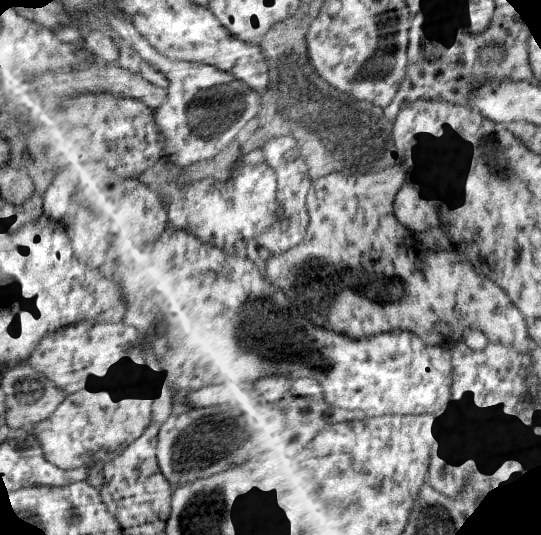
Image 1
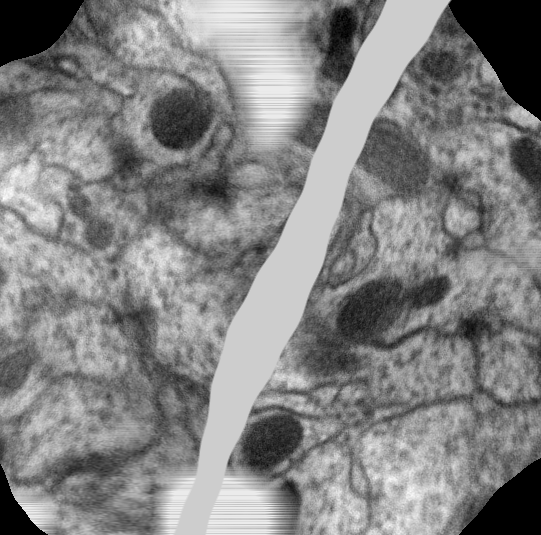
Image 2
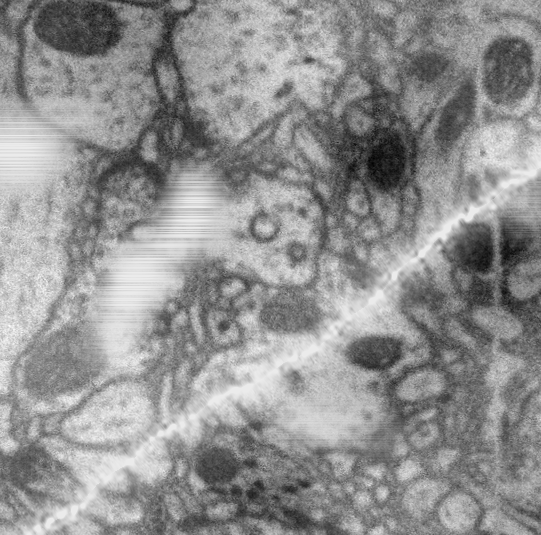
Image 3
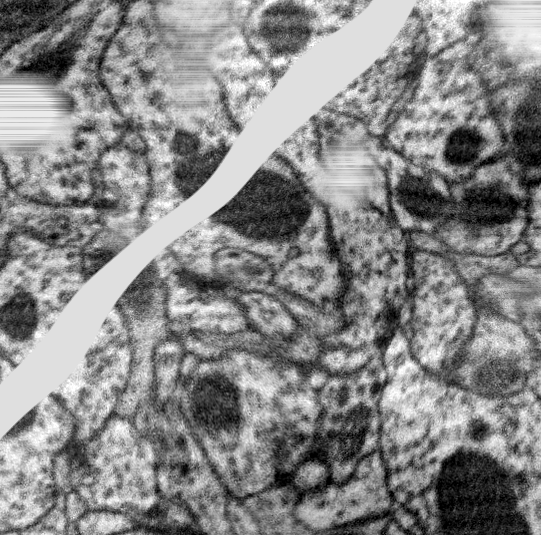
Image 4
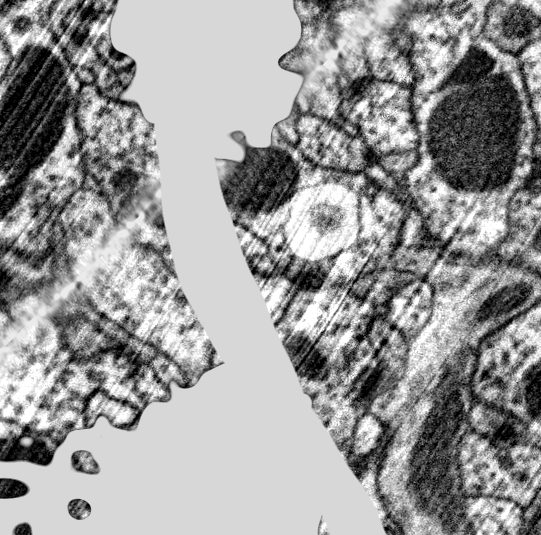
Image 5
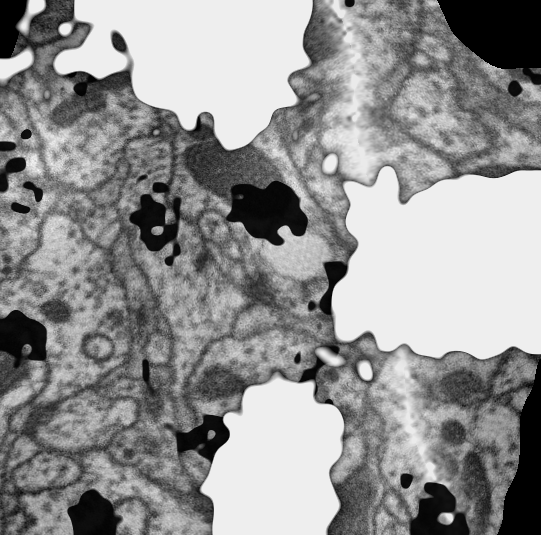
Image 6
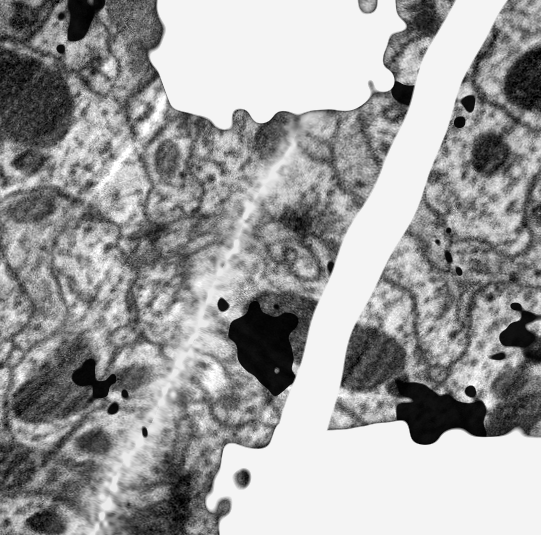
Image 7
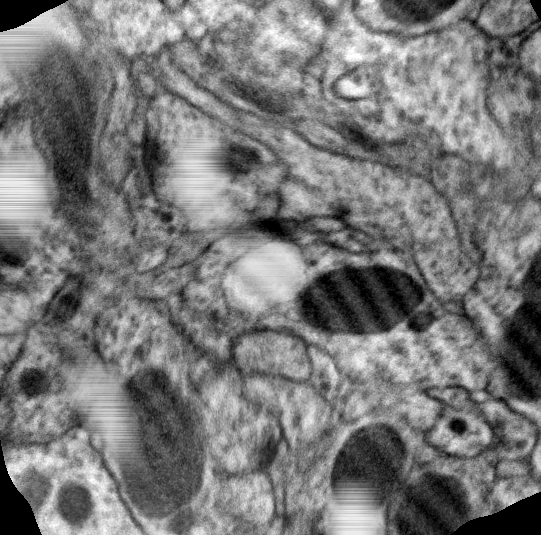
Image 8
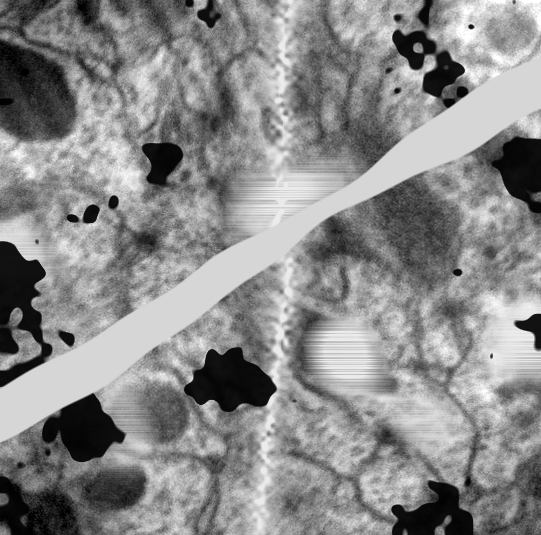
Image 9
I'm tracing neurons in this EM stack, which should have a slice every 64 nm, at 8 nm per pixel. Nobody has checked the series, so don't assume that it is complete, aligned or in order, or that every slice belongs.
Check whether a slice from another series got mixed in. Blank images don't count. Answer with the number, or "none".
3

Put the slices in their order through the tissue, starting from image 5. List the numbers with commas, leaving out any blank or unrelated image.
5, 8, 6, 7, 4, 9, 2, 1

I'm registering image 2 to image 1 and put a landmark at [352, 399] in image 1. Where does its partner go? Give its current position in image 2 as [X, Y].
[387, 398]

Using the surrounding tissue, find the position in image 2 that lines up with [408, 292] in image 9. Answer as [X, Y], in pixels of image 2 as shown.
[413, 199]

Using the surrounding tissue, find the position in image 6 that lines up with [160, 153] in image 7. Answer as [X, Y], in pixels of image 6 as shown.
[353, 417]

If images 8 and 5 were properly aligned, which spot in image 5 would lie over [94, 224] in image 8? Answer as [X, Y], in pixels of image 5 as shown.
[444, 366]

